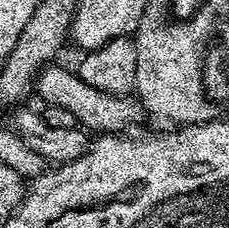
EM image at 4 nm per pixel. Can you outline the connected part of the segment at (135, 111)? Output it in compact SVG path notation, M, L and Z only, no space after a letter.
M50 64L39 71L34 93L36 95L39 93L40 103L66 108L68 112L73 112L76 123L82 129L94 132L96 135L127 132L130 131L130 126L137 125L142 118L145 118L143 107L134 97L101 92L93 88L93 84L85 84L85 80L81 80L74 69L66 70L65 67L57 65Z

